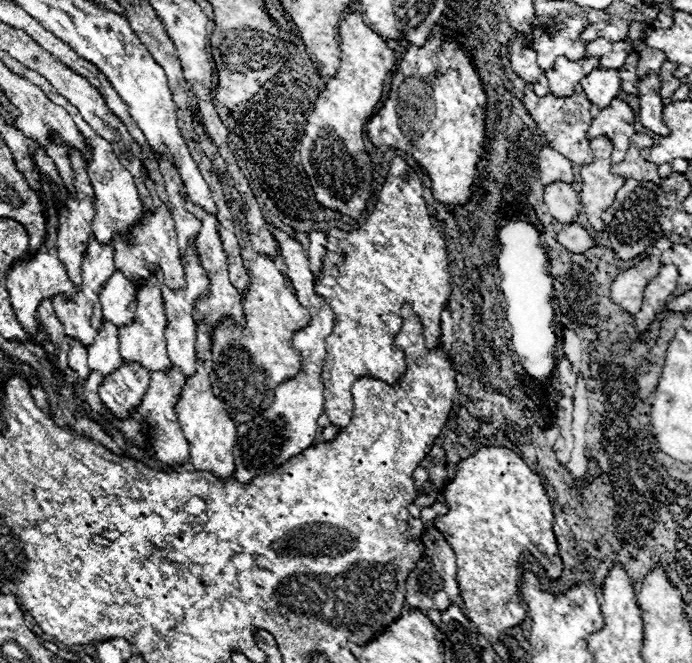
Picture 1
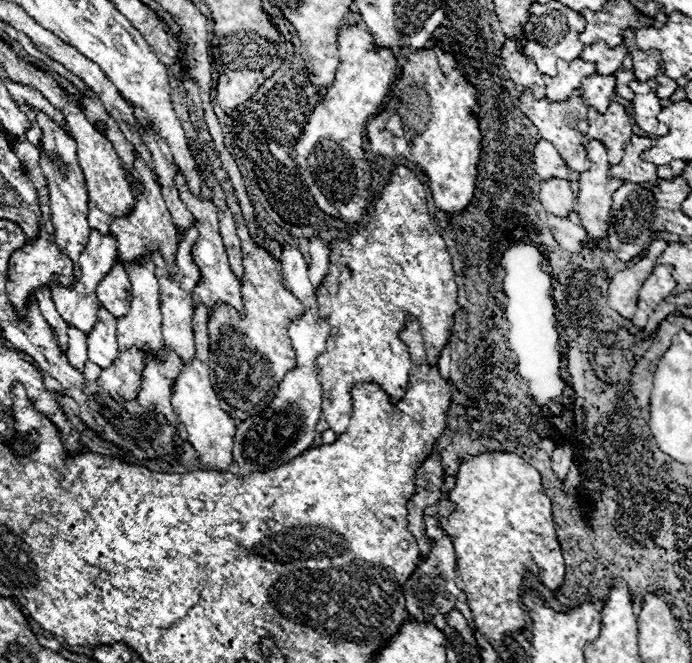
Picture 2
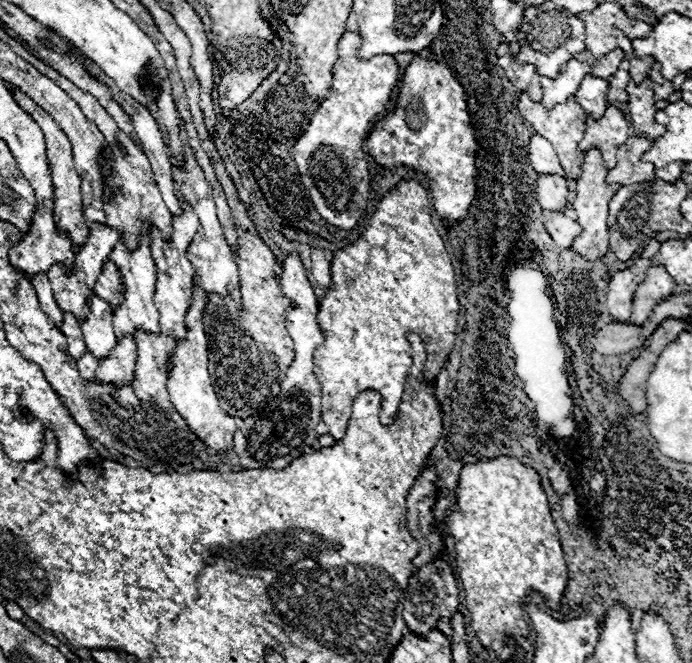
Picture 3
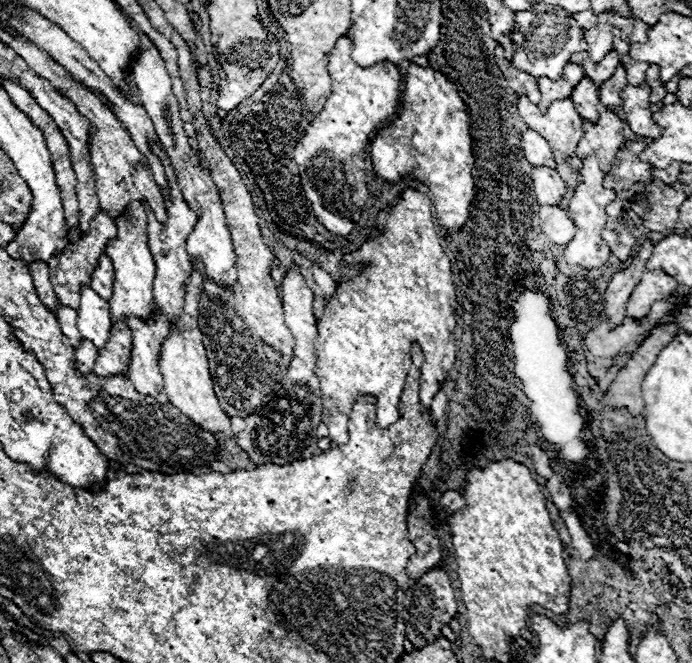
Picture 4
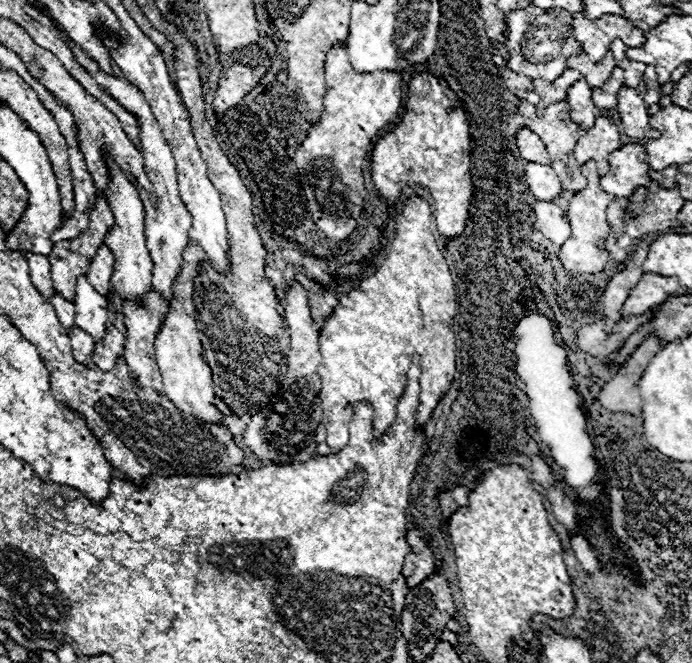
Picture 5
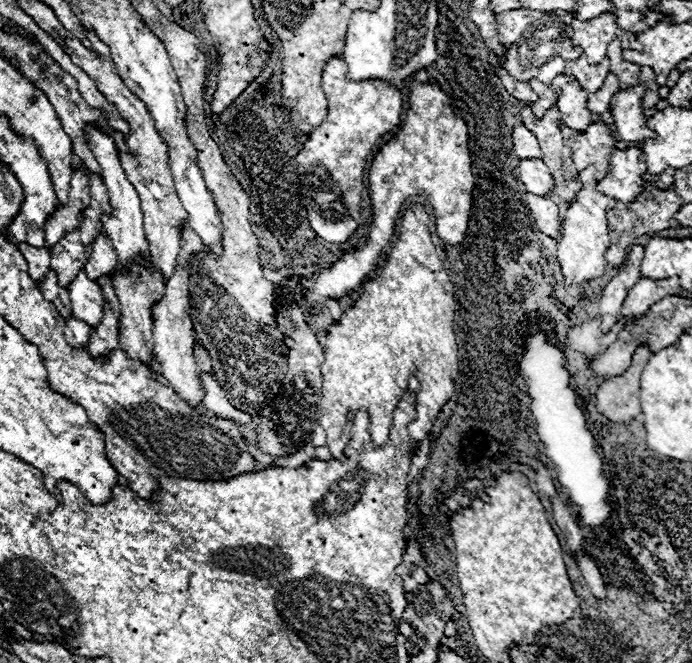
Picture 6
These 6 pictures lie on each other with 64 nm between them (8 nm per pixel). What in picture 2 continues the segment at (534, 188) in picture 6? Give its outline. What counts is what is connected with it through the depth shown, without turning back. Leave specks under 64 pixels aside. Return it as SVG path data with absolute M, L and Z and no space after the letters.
M550 178L540 182L540 202L546 208L546 212L556 216L568 216L568 212L574 210L576 200L568 180Z

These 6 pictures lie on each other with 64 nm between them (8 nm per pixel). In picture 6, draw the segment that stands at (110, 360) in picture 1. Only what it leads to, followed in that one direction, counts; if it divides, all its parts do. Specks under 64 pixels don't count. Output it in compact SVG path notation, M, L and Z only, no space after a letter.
M80 272L68 286L70 294L70 304L72 304L72 314L88 326L98 326L102 318L102 306L104 306L104 296L98 288L96 282L92 282L86 272Z

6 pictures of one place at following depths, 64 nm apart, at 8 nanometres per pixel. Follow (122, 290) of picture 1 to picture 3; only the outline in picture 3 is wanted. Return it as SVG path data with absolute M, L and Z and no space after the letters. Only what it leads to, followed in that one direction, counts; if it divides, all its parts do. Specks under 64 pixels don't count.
M108 260L100 272L100 278L96 280L94 294L98 298L104 298L104 302L108 302L114 308L116 304L120 304L120 290L122 290L122 282L120 282L118 268L114 262Z

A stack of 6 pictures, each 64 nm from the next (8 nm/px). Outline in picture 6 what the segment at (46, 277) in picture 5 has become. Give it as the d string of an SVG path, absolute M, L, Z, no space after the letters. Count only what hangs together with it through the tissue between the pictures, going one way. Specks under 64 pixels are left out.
M26 242L18 244L18 250L22 252L24 260L28 262L28 272L32 276L34 282L42 280L44 272L48 272L50 268L50 250L48 248L36 248L36 246L30 246Z

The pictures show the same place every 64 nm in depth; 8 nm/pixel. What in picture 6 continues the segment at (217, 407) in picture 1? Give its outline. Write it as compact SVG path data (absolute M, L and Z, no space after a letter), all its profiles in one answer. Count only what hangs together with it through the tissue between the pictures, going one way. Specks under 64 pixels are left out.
M186 224L182 228L182 248L176 260L174 274L166 282L162 300L158 300L152 308L152 320L154 320L152 330L154 330L154 352L162 366L164 382L168 382L168 386L172 386L180 394L180 398L184 398L186 402L192 402L192 406L206 412L202 404L204 390L198 380L200 370L194 360L194 326L190 320L190 294L188 294L188 258L190 254L196 254L196 250L202 250L202 248L204 248L202 238L194 230L190 230Z

